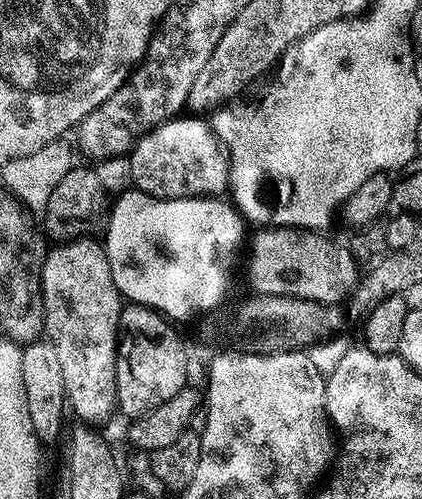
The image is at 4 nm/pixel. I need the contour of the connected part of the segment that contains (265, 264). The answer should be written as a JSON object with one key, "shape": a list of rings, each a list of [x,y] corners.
{"shape":[[[259,228],[255,235],[250,235],[249,238],[249,246],[251,242],[251,255],[247,258],[247,278],[251,281],[252,291],[258,292],[259,294],[283,294],[287,298],[304,298],[305,300],[309,300],[310,302],[322,302],[324,306],[329,306],[332,308],[338,307],[340,304],[339,301],[342,300],[343,297],[350,295],[352,291],[354,291],[360,277],[360,271],[357,269],[355,265],[355,258],[351,254],[350,249],[346,245],[338,246],[335,242],[330,242],[329,239],[323,238],[327,236],[320,236],[315,232],[300,232],[295,228]]]}

